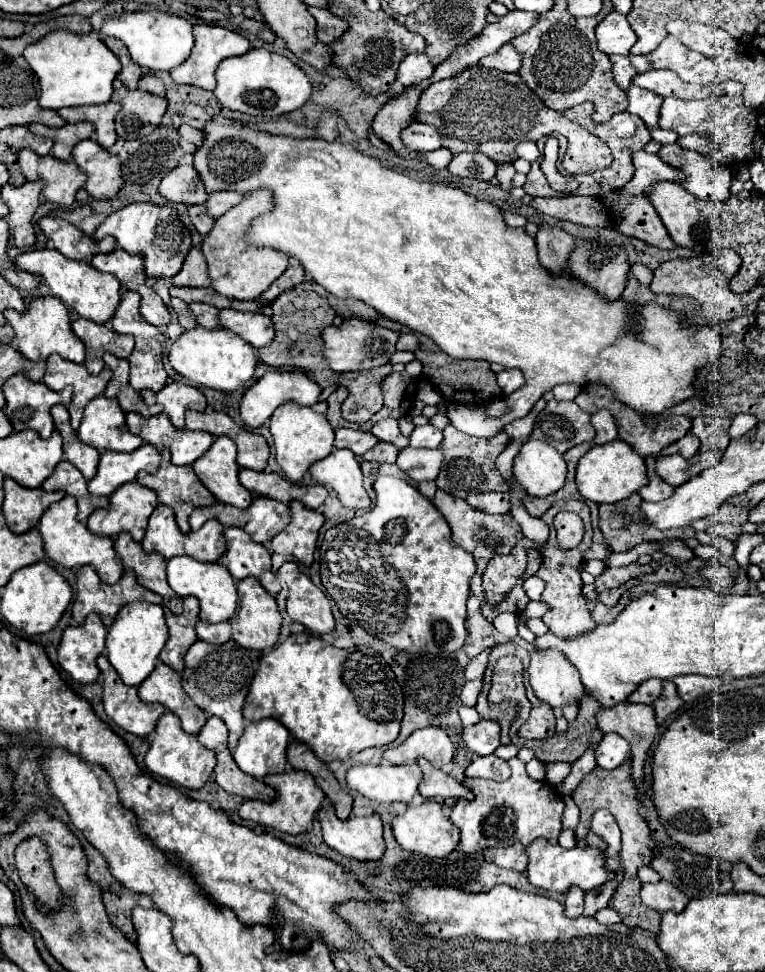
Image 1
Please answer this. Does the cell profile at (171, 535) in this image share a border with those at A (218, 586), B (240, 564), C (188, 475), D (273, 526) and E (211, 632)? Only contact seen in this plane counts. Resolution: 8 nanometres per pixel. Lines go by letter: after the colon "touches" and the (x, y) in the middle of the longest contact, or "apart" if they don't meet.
A: touches (194, 558)
B: touches (225, 543)
C: touches (175, 517)
D: touches (208, 520)
E: apart

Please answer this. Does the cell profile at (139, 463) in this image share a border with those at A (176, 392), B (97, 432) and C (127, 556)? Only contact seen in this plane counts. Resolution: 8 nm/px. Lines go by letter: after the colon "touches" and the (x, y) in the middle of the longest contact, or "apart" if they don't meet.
A: apart
B: touches (122, 451)
C: apart

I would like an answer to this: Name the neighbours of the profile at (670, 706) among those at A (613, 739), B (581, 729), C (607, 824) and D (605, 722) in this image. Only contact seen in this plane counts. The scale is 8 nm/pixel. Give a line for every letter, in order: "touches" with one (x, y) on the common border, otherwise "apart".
A: apart
B: apart
C: apart
D: touches (654, 714)

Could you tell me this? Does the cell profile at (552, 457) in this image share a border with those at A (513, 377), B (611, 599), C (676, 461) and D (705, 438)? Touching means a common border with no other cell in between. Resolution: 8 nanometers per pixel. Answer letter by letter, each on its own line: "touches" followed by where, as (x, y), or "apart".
A: apart
B: apart
C: apart
D: apart

